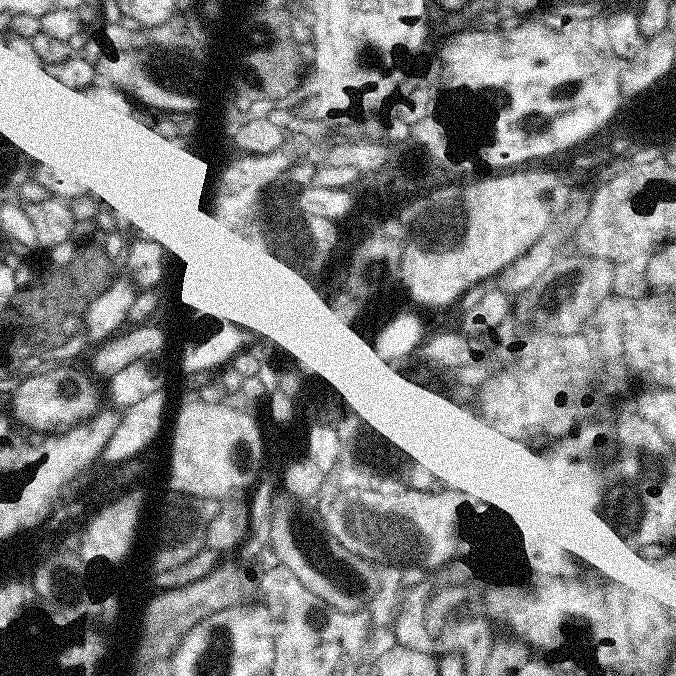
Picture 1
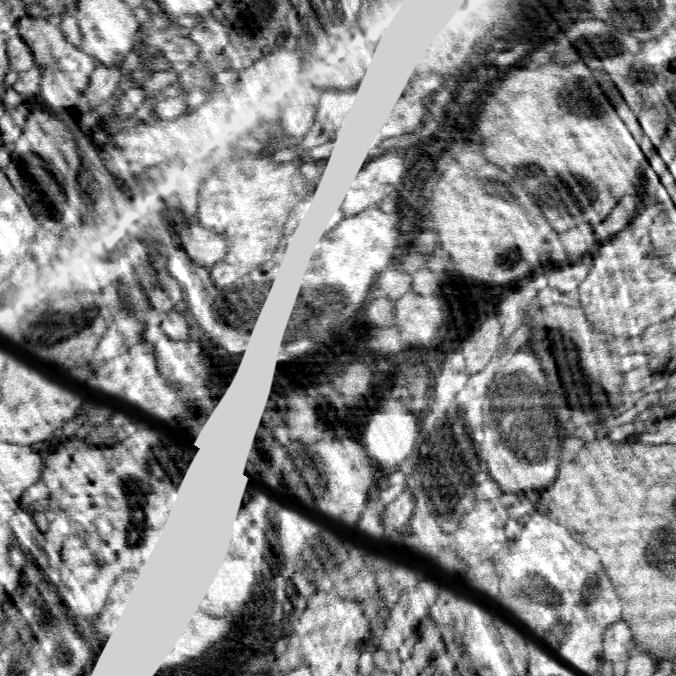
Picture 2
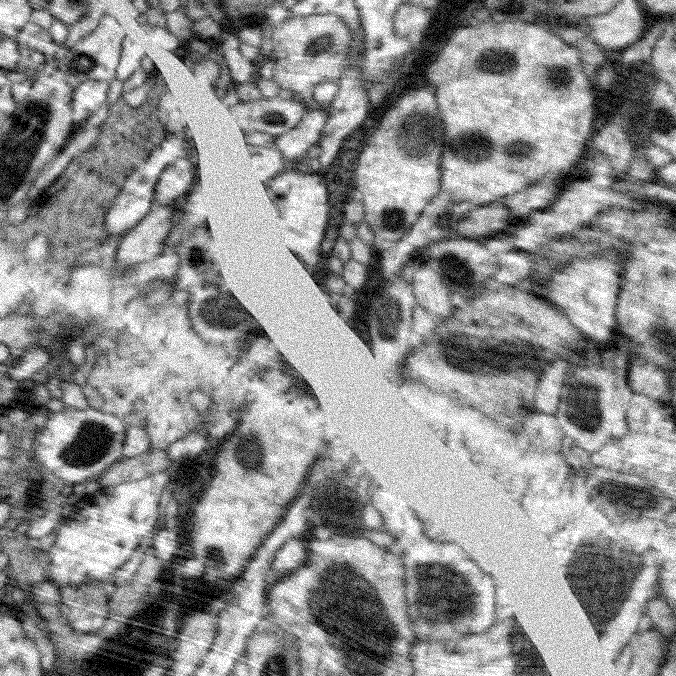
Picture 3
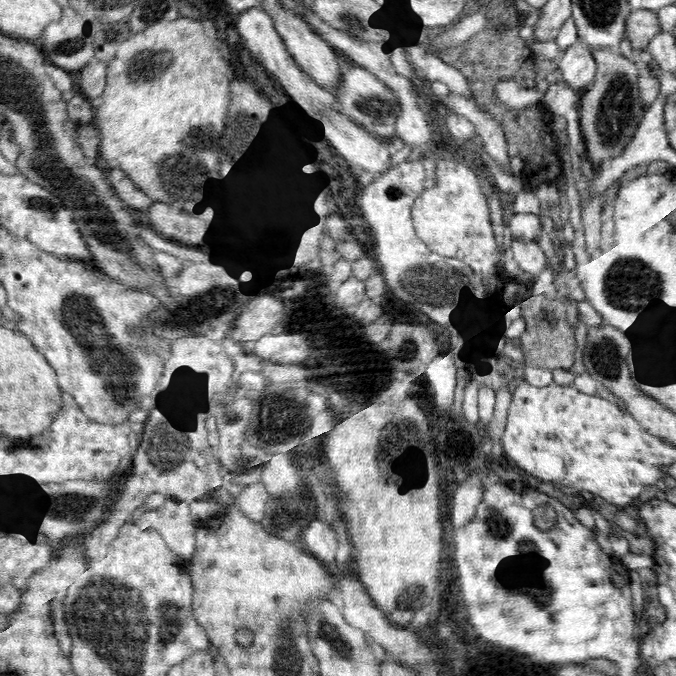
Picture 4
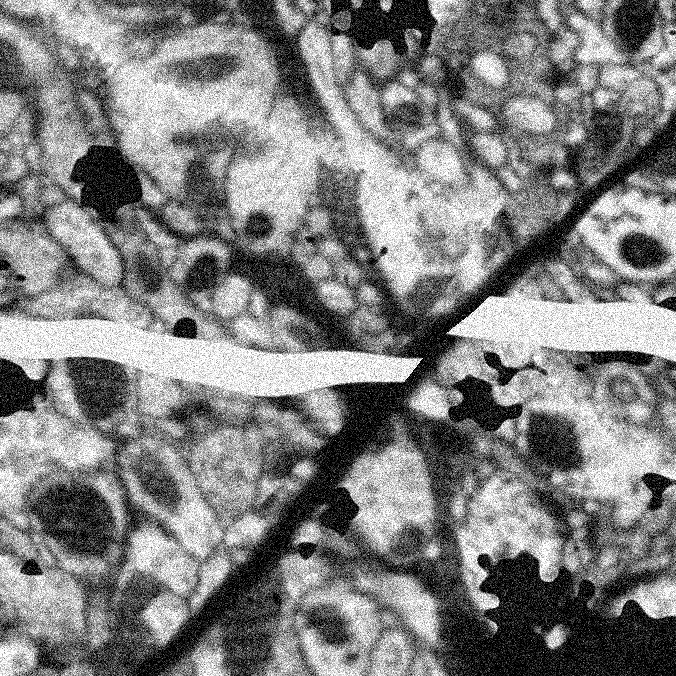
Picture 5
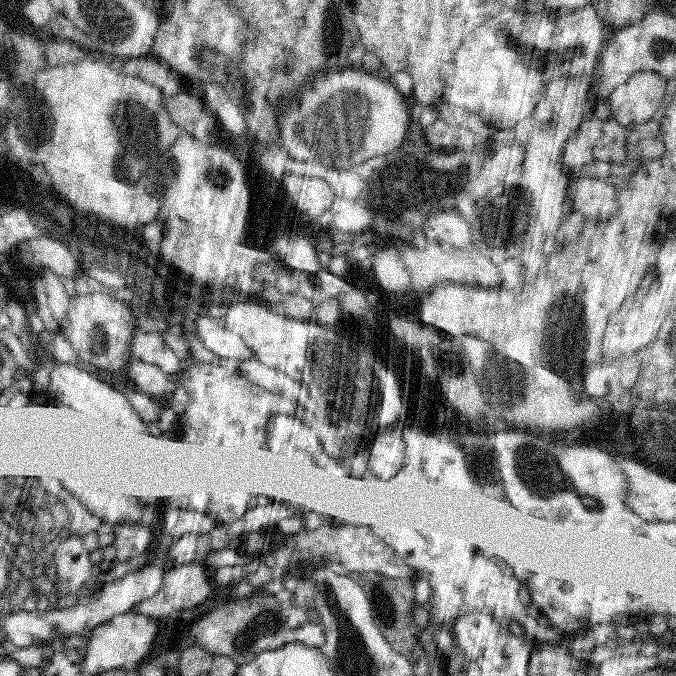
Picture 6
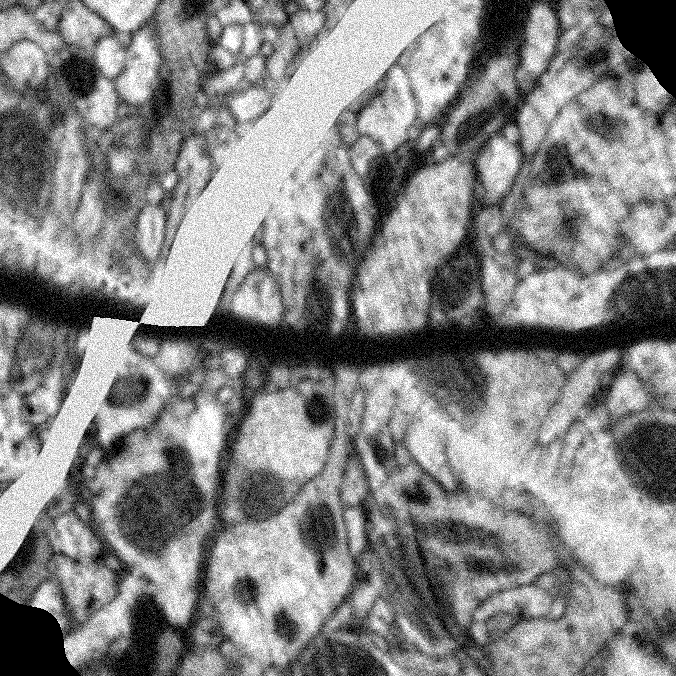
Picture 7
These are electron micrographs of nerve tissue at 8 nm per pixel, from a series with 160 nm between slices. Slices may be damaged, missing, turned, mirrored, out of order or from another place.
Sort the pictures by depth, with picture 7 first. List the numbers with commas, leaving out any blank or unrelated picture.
7, 3, 5, 4, 1, 2, 6

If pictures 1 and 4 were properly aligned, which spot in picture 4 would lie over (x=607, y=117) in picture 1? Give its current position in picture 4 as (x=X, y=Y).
(x=501, y=646)

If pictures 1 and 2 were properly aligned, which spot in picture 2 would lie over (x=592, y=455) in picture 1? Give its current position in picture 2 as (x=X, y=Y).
(x=520, y=587)

